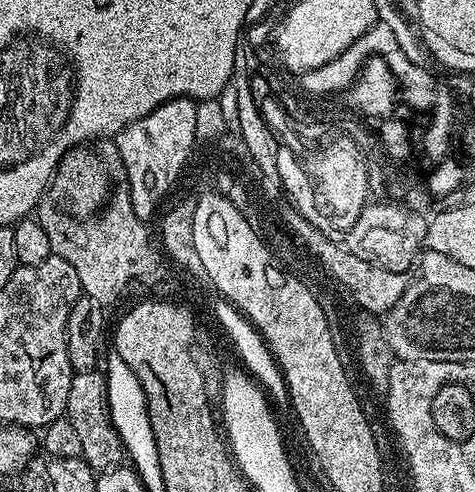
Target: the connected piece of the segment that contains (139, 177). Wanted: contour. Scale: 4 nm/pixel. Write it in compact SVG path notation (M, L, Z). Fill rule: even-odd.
M171 99L170 101L160 105L158 109L151 111L151 113L149 113L146 117L142 117L138 121L134 121L128 127L123 127L123 129L120 130L119 135L115 136L114 142L116 144L116 148L118 149L118 153L122 157L122 165L126 165L126 177L128 178L128 184L130 185L130 201L134 205L134 213L136 213L140 219L148 221L153 218L151 215L155 213L156 206L163 201L164 194L166 194L167 191L175 185L175 183L177 186L178 180L184 174L186 157L193 155L195 147L192 146L197 146L198 143L196 134L194 133L194 113L196 112L196 105L197 100L194 99Z

